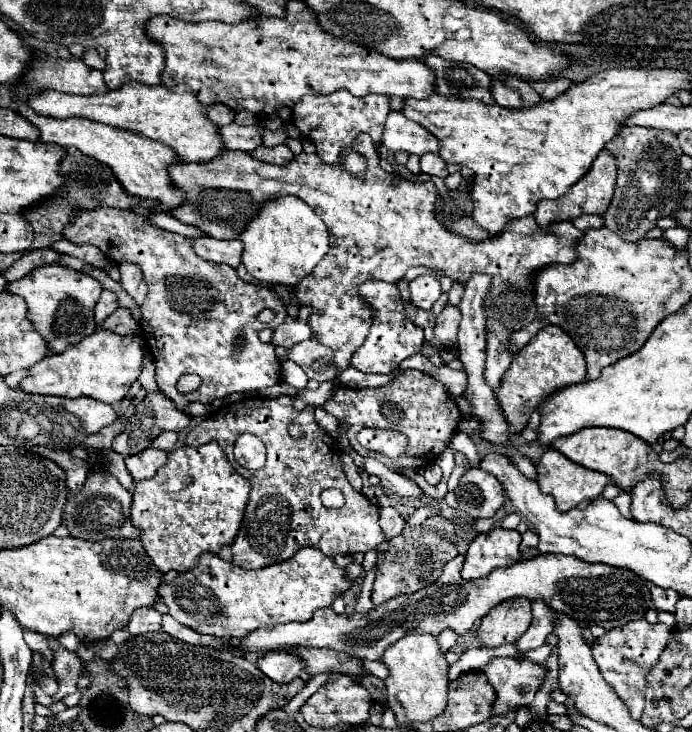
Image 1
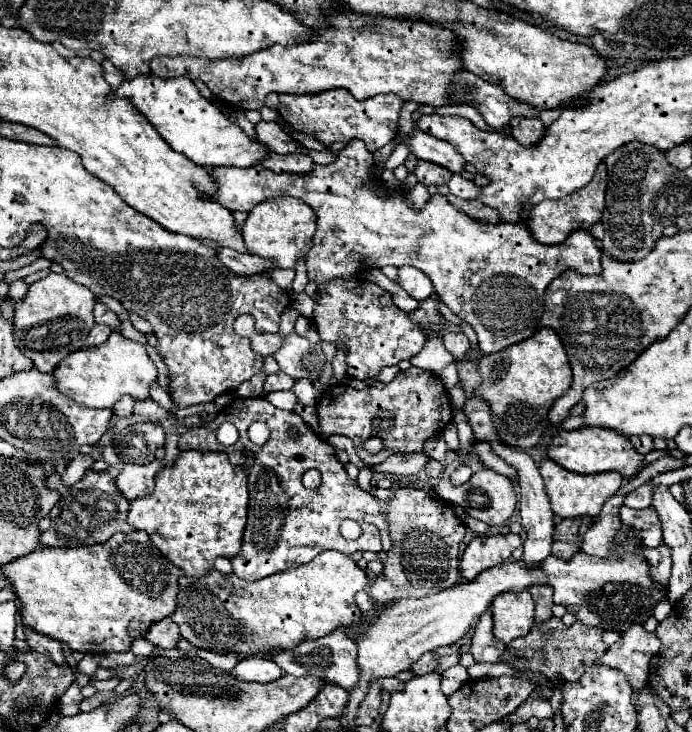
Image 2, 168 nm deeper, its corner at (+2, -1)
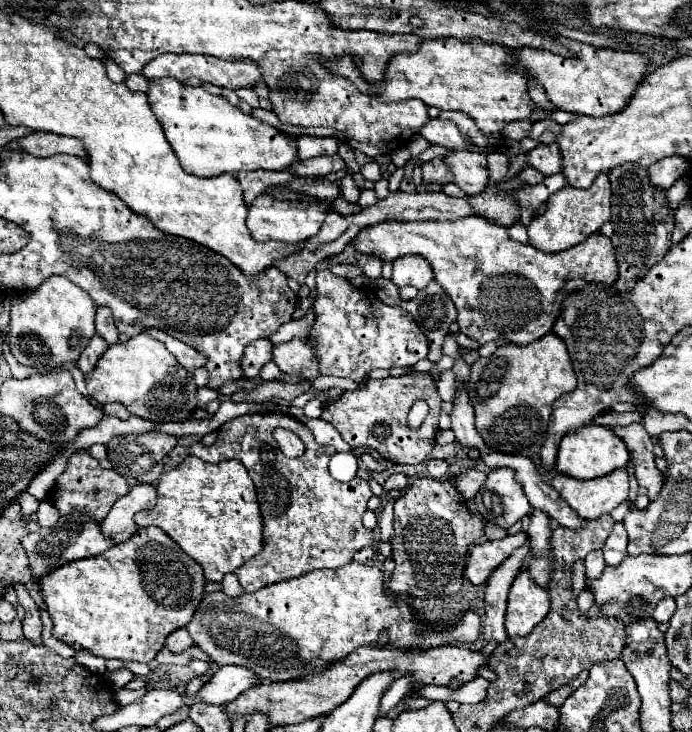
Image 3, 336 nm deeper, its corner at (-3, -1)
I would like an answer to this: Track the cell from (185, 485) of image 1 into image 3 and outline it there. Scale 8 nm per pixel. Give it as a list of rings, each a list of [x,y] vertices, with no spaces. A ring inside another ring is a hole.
[[[188,455],[178,467],[166,471],[160,477],[160,483],[156,487],[158,503],[150,511],[142,511],[134,517],[138,527],[156,525],[164,533],[168,533],[196,563],[202,565],[204,575],[208,581],[220,583],[226,573],[234,573],[244,561],[254,557],[262,551],[264,539],[262,539],[262,513],[258,507],[254,483],[248,475],[248,471],[238,461],[222,461],[222,463],[204,463],[202,459],[196,459],[194,455]]]

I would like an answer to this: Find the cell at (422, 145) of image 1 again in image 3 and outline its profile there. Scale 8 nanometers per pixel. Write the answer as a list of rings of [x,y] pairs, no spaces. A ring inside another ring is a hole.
[[[454,151],[444,157],[454,173],[454,183],[468,195],[478,195],[488,187],[488,163],[486,155],[470,153],[470,151]]]

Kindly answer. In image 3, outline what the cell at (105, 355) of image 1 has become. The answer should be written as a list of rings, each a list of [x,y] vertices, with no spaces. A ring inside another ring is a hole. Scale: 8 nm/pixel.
[[[140,333],[126,343],[116,343],[106,349],[98,365],[86,381],[88,393],[104,403],[122,403],[132,415],[152,423],[188,421],[198,409],[196,383],[188,379],[188,371],[174,359],[174,355],[154,337]]]

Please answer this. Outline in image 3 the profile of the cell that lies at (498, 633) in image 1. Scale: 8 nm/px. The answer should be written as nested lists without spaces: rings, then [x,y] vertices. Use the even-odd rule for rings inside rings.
[[[524,569],[508,595],[508,611],[506,611],[506,633],[508,637],[528,635],[550,611],[550,595],[544,587],[536,587],[532,579],[528,579],[528,571]]]

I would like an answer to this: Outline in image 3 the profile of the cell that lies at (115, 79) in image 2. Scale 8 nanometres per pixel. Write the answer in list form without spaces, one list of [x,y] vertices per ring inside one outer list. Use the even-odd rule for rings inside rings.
[[[128,75],[126,77],[126,85],[132,91],[140,91],[140,93],[148,93],[148,81],[142,75]]]

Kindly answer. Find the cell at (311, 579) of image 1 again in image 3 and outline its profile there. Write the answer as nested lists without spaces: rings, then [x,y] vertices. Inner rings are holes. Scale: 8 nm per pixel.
[[[352,561],[352,563],[348,563],[348,565],[340,567],[340,569],[310,571],[310,573],[306,573],[304,577],[296,577],[296,579],[290,579],[290,581],[284,581],[284,583],[274,583],[272,587],[264,587],[264,589],[260,589],[260,591],[256,591],[256,593],[244,593],[244,595],[238,597],[238,599],[232,599],[232,597],[224,595],[222,591],[218,591],[218,593],[208,593],[208,595],[204,595],[204,599],[202,599],[202,603],[200,603],[194,619],[192,619],[192,623],[190,623],[186,629],[188,629],[188,633],[192,635],[192,639],[198,643],[198,647],[200,647],[202,651],[206,651],[206,653],[210,655],[210,659],[216,661],[216,663],[220,663],[220,665],[244,665],[244,667],[252,669],[260,679],[268,679],[268,681],[294,681],[294,679],[300,679],[300,677],[308,677],[308,675],[312,675],[312,673],[320,673],[320,671],[326,669],[330,663],[336,663],[336,661],[346,659],[354,649],[358,649],[358,647],[362,647],[362,645],[372,645],[372,643],[376,643],[378,637],[380,637],[380,633],[388,633],[388,643],[394,645],[394,647],[398,647],[398,649],[432,649],[432,647],[438,647],[438,645],[450,645],[450,643],[454,643],[454,641],[458,641],[458,643],[472,643],[472,641],[476,641],[476,639],[480,637],[480,633],[468,633],[468,631],[476,631],[476,627],[478,627],[478,631],[480,631],[480,621],[482,621],[482,619],[480,619],[480,615],[478,615],[478,611],[476,611],[474,607],[466,609],[466,611],[464,611],[460,617],[456,617],[454,621],[448,621],[448,619],[446,619],[446,625],[448,625],[448,627],[446,627],[444,623],[442,623],[442,627],[440,627],[440,625],[434,625],[430,619],[424,619],[424,621],[422,621],[422,619],[414,613],[414,609],[412,609],[410,603],[392,599],[392,597],[386,593],[386,589],[384,589],[384,575],[382,575],[382,571],[380,571],[378,567],[360,565],[360,563]]]

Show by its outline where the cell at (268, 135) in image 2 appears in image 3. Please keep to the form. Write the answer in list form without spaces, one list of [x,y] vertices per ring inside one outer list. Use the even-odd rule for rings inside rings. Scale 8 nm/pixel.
[[[298,137],[298,157],[310,159],[318,155],[336,155],[340,145],[338,137]]]

